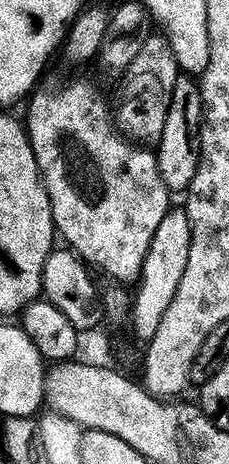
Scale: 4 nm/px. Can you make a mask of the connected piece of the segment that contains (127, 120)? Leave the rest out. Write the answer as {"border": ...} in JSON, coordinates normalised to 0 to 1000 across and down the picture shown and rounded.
{"border":[[[655,71],[624,103],[533,159],[533,218],[502,235],[502,267],[533,289],[594,310],[672,315],[707,295],[764,179],[790,164],[742,93],[703,71]]]}

